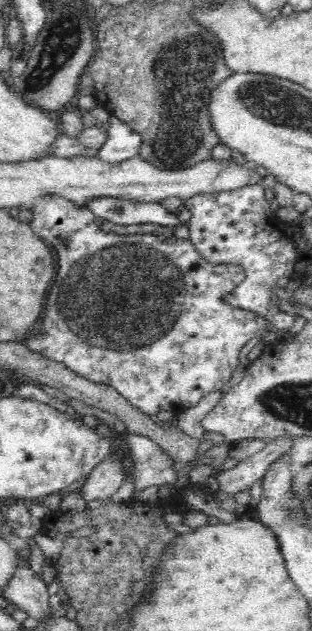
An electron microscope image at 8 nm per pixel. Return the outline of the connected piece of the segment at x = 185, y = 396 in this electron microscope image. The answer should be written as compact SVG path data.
M57 195L38 199L32 212L34 212L34 221L30 223L30 226L38 237L48 241L56 249L59 268L55 278L56 281L54 281L48 295L45 316L41 320L42 325L39 331L26 338L24 343L28 348L40 352L71 369L79 377L88 379L93 383L104 383L106 386L114 387L132 407L135 407L141 413L153 418L160 411L170 411L170 413L180 415L189 407L195 406L201 400L201 397L204 397L204 394L210 393L216 388L220 389L228 383L229 379L232 379L232 373L236 371L236 367L240 363L240 353L242 353L244 345L250 339L257 337L260 329L270 329L272 327L270 320L264 319L255 313L238 309L225 300L226 295L230 295L230 292L234 291L234 288L244 281L246 277L244 268L240 264L234 263L213 264L198 253L190 239L178 239L178 237L173 236L162 243L153 234L122 235L103 231L100 226L96 225L95 215L90 208L86 206L78 207L75 203L57 197Z

